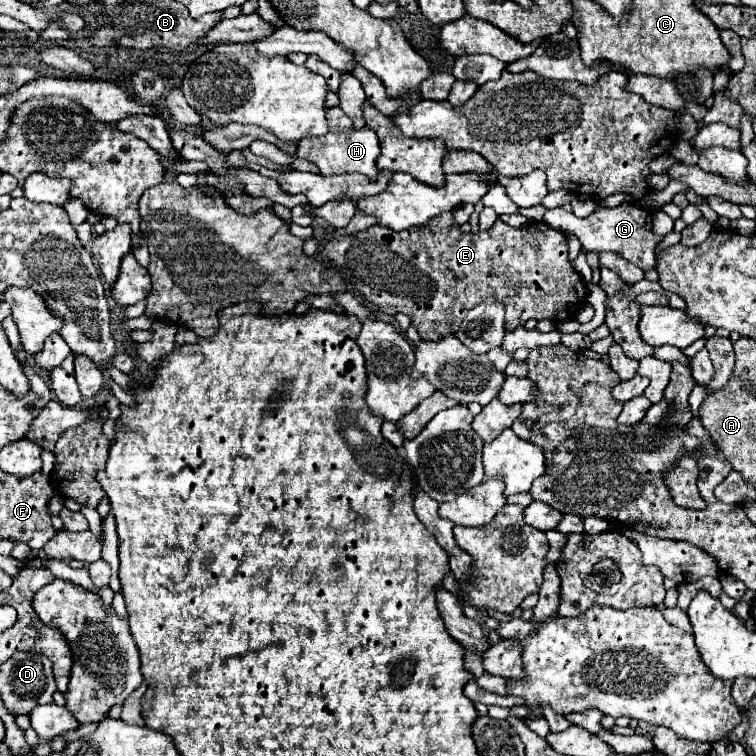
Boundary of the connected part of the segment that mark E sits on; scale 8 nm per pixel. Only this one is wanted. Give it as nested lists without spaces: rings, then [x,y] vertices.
[[[464,204],[451,212],[443,212],[427,226],[411,226],[411,230],[387,230],[385,226],[371,226],[363,232],[327,240],[325,246],[319,250],[329,264],[343,270],[349,276],[349,284],[353,292],[363,300],[363,304],[371,306],[373,312],[379,316],[395,316],[407,314],[411,324],[417,328],[421,340],[437,342],[445,336],[451,336],[459,330],[461,320],[467,312],[487,300],[495,298],[505,306],[505,332],[523,326],[529,318],[535,320],[551,320],[553,324],[565,322],[575,318],[587,300],[587,284],[577,274],[573,264],[567,256],[567,238],[563,232],[547,226],[545,222],[525,224],[523,228],[511,228],[503,220],[497,220],[491,230],[481,230],[479,234],[465,234],[461,226],[469,221],[474,212],[474,205]]]

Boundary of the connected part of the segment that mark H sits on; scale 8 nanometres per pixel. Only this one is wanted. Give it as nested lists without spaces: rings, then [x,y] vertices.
[[[339,106],[327,108],[327,122],[329,122],[329,132],[325,136],[317,136],[317,138],[311,138],[311,140],[301,140],[299,146],[297,146],[297,156],[317,164],[321,176],[363,174],[369,180],[375,180],[379,176],[377,158],[381,154],[377,134],[369,128],[355,130],[353,122],[343,114],[343,110]]]

